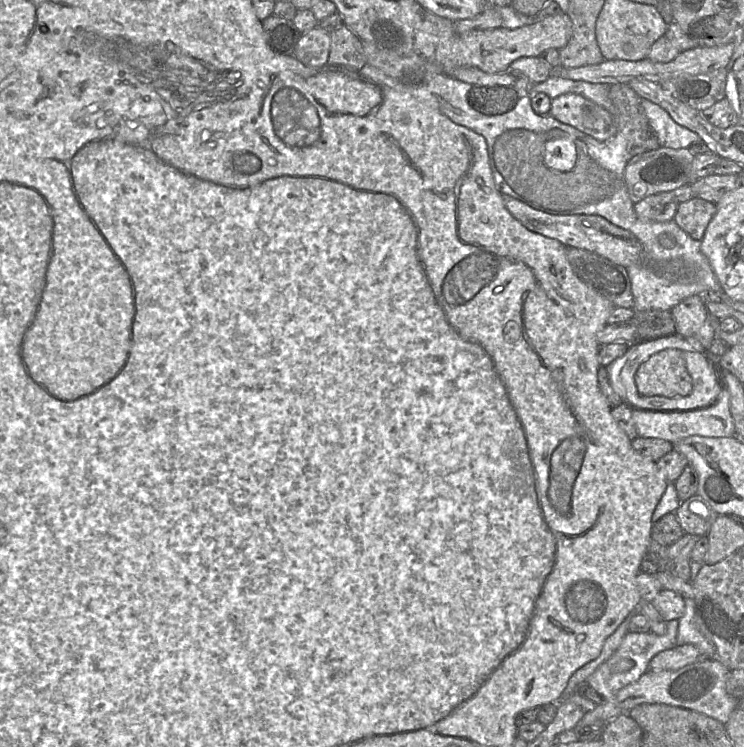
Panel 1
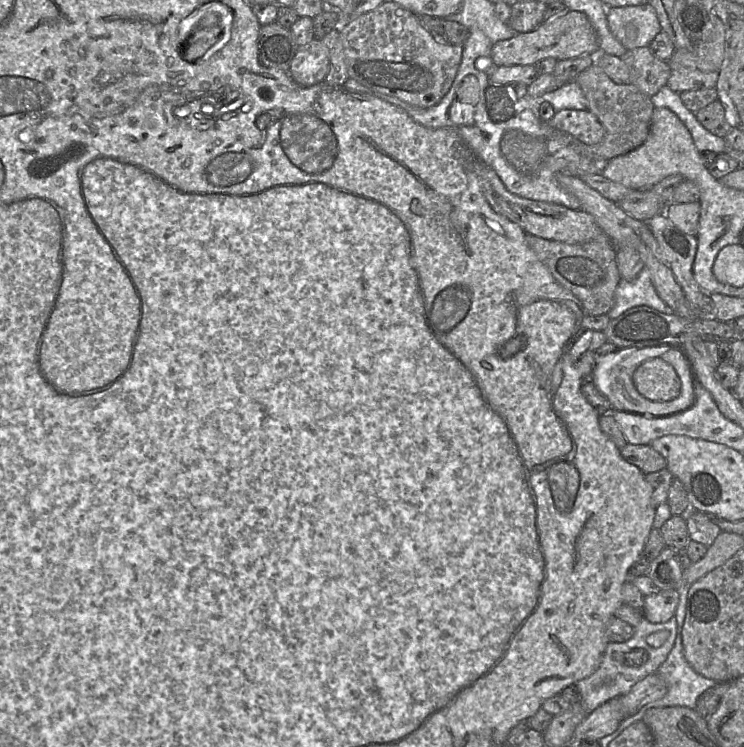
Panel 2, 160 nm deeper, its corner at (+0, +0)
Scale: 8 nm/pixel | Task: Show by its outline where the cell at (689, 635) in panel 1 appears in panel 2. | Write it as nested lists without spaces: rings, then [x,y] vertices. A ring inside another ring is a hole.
[[[686,584],[677,589],[680,600],[675,613],[675,619],[677,620],[675,643],[667,659],[656,672],[666,683],[667,692],[661,699],[644,706],[646,710],[672,706],[683,706],[696,710],[698,698],[716,684],[714,680],[696,673],[684,657],[682,628],[685,620],[689,586]]]

